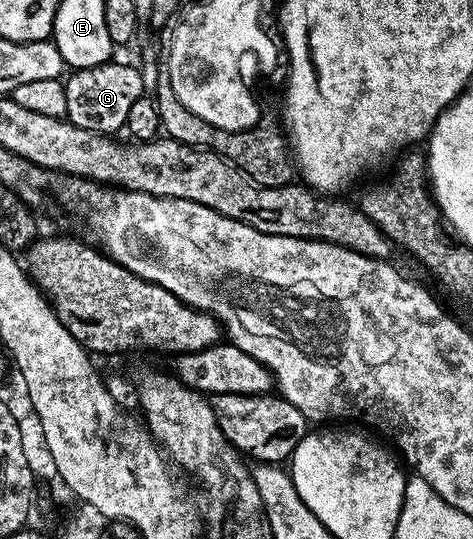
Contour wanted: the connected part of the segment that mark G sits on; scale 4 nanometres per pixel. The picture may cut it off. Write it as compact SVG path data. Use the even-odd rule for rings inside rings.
M113 60L89 70L78 70L67 75L64 82L66 92L66 118L78 128L93 130L96 134L115 135L128 125L130 108L134 100L145 97L142 76L135 65Z

